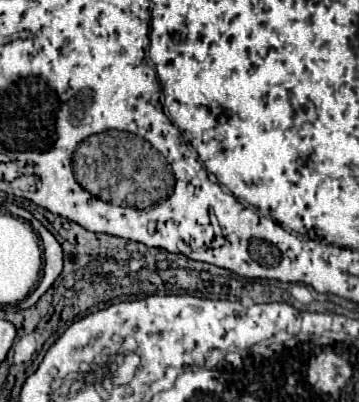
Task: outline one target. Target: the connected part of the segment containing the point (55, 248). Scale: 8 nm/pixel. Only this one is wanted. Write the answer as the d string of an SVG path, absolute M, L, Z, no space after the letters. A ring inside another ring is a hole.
M31 220L31 226L33 230L39 234L41 242L43 242L43 276L37 284L37 288L25 298L19 302L19 308L31 308L49 288L51 284L55 282L55 278L61 274L61 268L63 268L63 252L61 252L61 244L55 240L55 236L39 222L39 220Z

